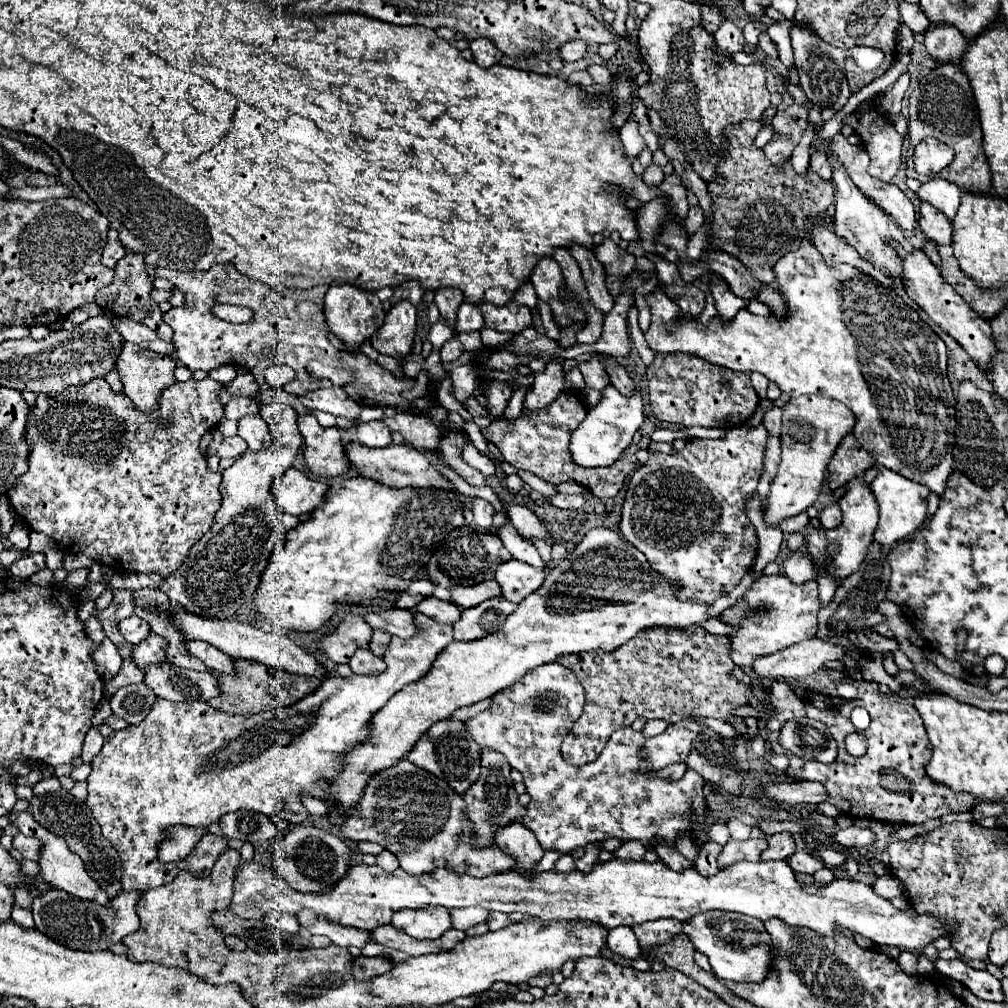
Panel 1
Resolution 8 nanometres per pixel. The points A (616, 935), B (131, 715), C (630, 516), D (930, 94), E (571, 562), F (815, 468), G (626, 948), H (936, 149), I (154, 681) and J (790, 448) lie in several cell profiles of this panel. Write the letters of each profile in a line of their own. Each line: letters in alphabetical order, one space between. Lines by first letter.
A G
B
C
D
E
F J
H
I

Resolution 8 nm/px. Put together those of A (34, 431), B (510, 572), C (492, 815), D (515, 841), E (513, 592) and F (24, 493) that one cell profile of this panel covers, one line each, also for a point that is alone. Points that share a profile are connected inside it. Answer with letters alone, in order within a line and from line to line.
A F
B E
C
D

